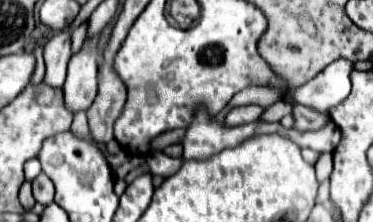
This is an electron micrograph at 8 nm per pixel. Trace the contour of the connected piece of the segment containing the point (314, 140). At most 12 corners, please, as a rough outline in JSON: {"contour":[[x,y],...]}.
{"contour":[[334,122],[312,132],[288,132],[300,148],[332,152],[340,142]]}

